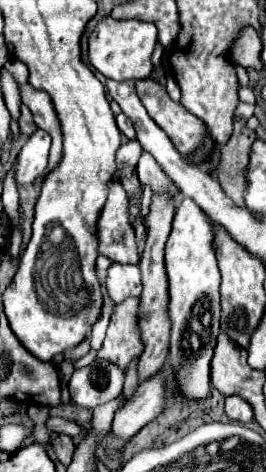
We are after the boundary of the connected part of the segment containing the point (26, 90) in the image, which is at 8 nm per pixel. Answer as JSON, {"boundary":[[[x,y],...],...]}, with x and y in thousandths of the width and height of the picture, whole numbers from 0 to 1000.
{"boundary":[[[109,176],[102,180],[79,180],[79,210],[86,218],[117,231],[124,239],[124,256],[147,273],[177,278],[192,290],[199,290],[199,307],[192,307],[192,324],[184,324],[184,354],[177,362],[139,379],[139,388],[154,388],[154,379],[199,362],[229,337],[229,303],[237,303],[237,290],[229,290],[229,265],[222,265],[222,252],[214,252],[214,239],[207,239],[207,227],[192,218],[192,206],[169,197],[169,193],[139,193],[124,189]]]}

